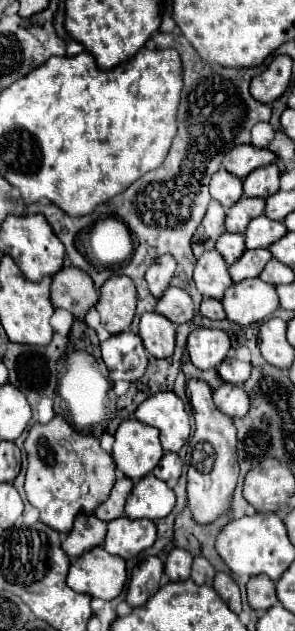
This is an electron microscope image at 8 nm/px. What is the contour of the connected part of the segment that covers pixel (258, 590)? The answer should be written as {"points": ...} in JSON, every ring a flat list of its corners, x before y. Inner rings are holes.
{"points":[[252,576,246,584,246,596,248,596,248,604,254,610,268,610,278,602,276,586,268,576]]}

